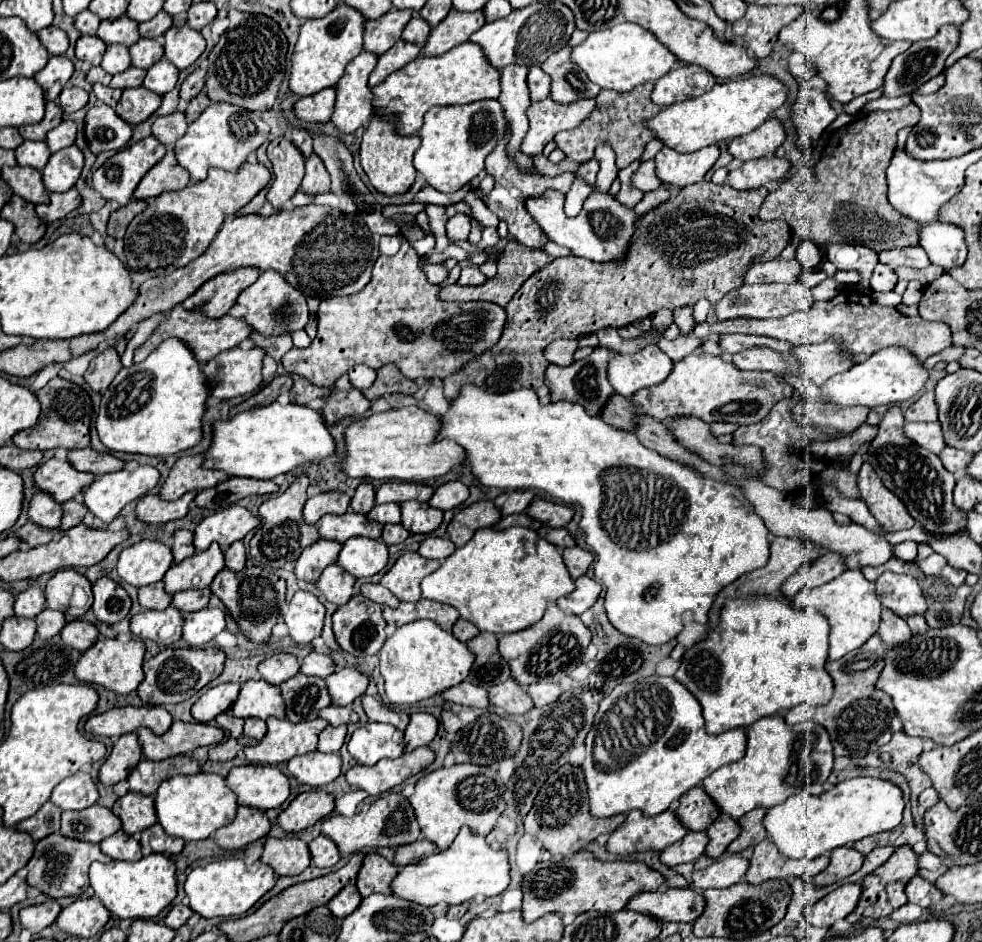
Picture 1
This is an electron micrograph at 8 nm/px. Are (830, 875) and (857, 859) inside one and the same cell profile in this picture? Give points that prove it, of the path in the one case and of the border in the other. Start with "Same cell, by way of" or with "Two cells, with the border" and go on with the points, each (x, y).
Same cell, by way of (843, 863)

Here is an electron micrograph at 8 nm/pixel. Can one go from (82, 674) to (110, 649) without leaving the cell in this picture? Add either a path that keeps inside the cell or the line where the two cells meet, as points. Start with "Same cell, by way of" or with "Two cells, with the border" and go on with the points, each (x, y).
Same cell, by way of (99, 665)

